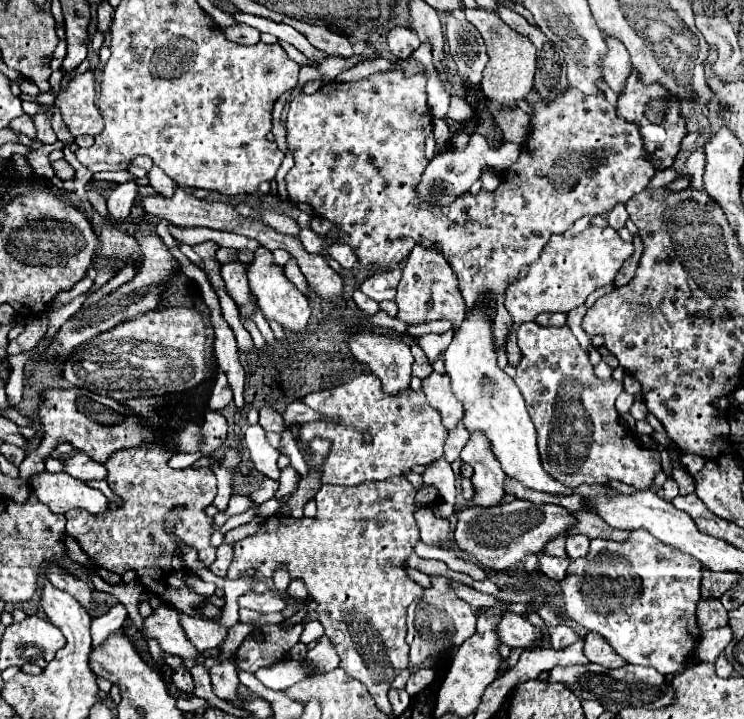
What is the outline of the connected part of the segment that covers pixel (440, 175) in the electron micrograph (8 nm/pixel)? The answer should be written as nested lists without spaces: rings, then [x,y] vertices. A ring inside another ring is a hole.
[[[474,133],[470,137],[470,143],[472,147],[466,147],[464,151],[458,151],[458,153],[452,153],[452,151],[446,151],[446,153],[440,153],[436,155],[428,167],[424,169],[422,173],[422,179],[420,183],[416,185],[416,195],[420,201],[424,203],[430,203],[430,205],[450,205],[456,197],[462,197],[464,193],[468,193],[468,189],[472,187],[474,181],[480,179],[480,173],[484,167],[498,167],[498,169],[508,169],[510,165],[514,165],[514,161],[518,159],[520,155],[520,145],[518,143],[510,143],[510,141],[504,141],[500,145],[500,149],[492,149],[488,145],[488,141],[480,135],[480,133]]]

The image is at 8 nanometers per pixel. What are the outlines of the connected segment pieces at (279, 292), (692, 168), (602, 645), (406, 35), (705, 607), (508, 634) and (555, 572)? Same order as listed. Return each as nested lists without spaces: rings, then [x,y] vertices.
[[[260,247],[254,253],[254,261],[248,265],[248,281],[250,281],[250,289],[258,301],[258,307],[262,309],[264,317],[268,321],[276,321],[284,327],[284,331],[290,333],[298,333],[302,335],[306,331],[308,319],[310,319],[310,307],[308,307],[308,299],[284,277],[282,267],[278,267],[272,259],[272,253],[264,247]]]
[[[698,147],[696,151],[690,153],[686,165],[684,165],[684,173],[686,177],[690,177],[690,189],[704,189],[702,183],[702,175],[704,175],[704,165],[706,165],[706,155],[704,155],[704,147]]]
[[[588,633],[586,635],[586,639],[584,639],[584,655],[592,663],[600,663],[602,667],[608,667],[608,669],[626,665],[626,661],[622,661],[622,657],[618,657],[618,653],[614,653],[610,643],[606,643],[606,639],[600,637],[598,633]]]
[[[396,27],[388,33],[388,47],[396,59],[408,59],[412,55],[412,51],[420,47],[420,41],[412,29]]]
[[[708,597],[708,599],[698,601],[696,617],[698,617],[698,627],[702,631],[728,625],[728,611],[724,609],[720,599],[716,599],[716,597]]]
[[[502,613],[498,623],[498,637],[508,647],[526,647],[530,643],[540,643],[542,629],[534,627],[526,619],[522,619],[518,613]]]
[[[538,553],[538,565],[540,565],[540,571],[550,577],[550,579],[556,579],[560,581],[562,577],[566,577],[566,569],[568,569],[568,559],[560,559],[560,557],[552,557],[552,555],[546,555],[546,553]]]

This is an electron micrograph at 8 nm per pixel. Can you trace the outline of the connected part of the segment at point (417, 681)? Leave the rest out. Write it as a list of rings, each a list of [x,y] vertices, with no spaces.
[[[418,669],[410,675],[410,679],[406,683],[406,691],[410,695],[416,695],[422,689],[426,689],[434,681],[434,677],[436,677],[436,669]]]

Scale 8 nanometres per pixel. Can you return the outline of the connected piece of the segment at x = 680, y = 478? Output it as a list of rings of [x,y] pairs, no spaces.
[[[686,469],[682,473],[674,473],[674,481],[680,485],[682,495],[694,493],[694,481],[692,481],[692,477],[690,477],[690,473]]]

